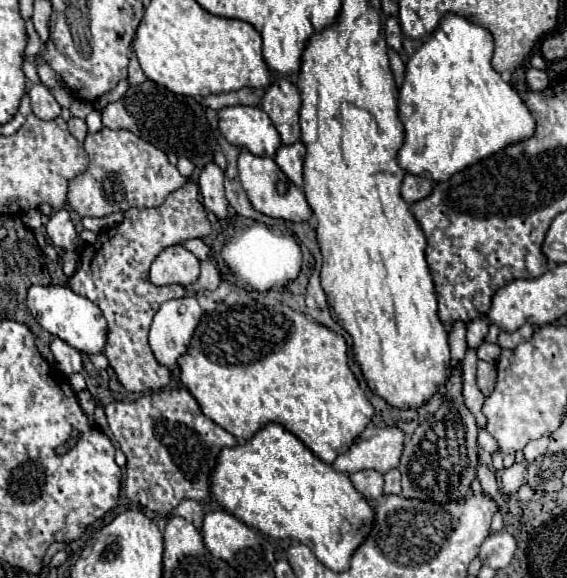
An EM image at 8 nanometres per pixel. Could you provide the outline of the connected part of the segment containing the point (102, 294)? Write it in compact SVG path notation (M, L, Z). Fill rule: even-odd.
M186 183L170 193L156 209L132 207L124 211L122 223L108 229L108 233L100 233L98 241L90 245L92 255L82 255L80 267L66 279L72 291L88 297L102 309L108 321L104 355L124 389L142 393L162 389L170 383L170 369L166 369L166 365L158 363L154 357L148 343L148 331L158 307L168 299L184 297L186 291L182 285L152 285L148 279L148 269L162 249L192 237L206 237L208 233L210 221L202 203L198 201L198 187L194 183Z

